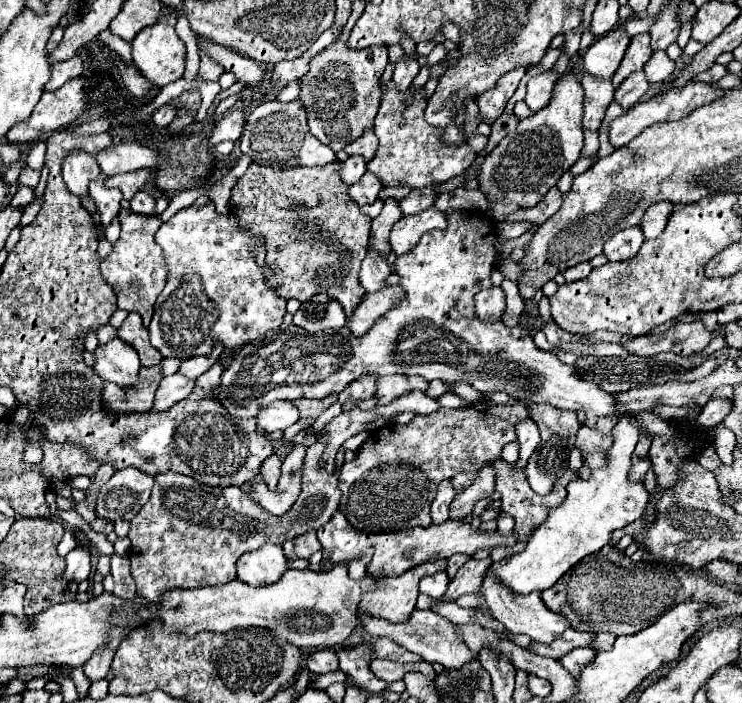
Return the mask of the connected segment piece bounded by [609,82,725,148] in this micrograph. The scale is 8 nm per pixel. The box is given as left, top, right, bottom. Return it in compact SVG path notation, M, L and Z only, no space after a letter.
M689 82L687 86L683 86L683 90L669 90L667 94L653 96L647 102L635 104L627 114L623 114L623 116L619 116L619 118L615 118L611 122L611 126L609 126L609 142L615 148L627 146L647 126L651 126L655 122L661 122L661 120L679 120L685 114L689 114L689 110L695 110L697 106L705 106L705 104L717 100L717 98L723 98L723 94L725 94L725 90L723 88L715 88L713 84L707 84L707 82Z

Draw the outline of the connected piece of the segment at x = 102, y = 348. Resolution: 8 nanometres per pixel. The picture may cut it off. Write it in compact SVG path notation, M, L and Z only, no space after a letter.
M115 338L109 344L99 344L93 352L95 372L109 382L115 382L121 388L131 388L139 380L139 356L123 340Z

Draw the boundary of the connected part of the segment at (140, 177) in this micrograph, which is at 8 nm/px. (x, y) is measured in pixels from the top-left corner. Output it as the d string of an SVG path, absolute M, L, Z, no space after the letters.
M135 170L127 174L117 174L105 180L105 188L119 188L125 200L131 200L133 194L147 182L151 170Z

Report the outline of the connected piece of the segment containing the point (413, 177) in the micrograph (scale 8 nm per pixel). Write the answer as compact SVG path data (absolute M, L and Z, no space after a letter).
M391 82L387 84L387 92L381 98L381 106L373 126L379 138L379 150L375 158L367 164L367 170L375 174L383 182L383 186L409 184L411 188L425 188L461 176L473 164L475 152L467 144L443 146L439 142L439 130L427 126L423 118L425 104L425 90L415 90L413 98L409 98L409 92L399 94L395 86L391 86Z

